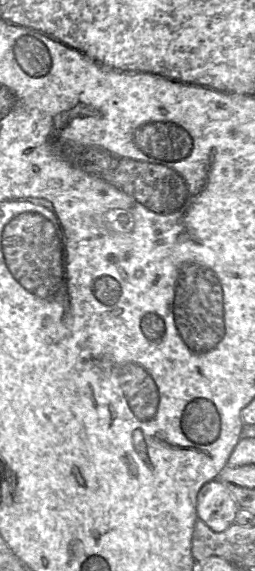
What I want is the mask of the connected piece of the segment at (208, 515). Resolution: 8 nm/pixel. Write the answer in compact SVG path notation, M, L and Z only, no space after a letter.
M217 479L204 484L197 494L197 516L214 532L235 523L238 509L228 489Z

